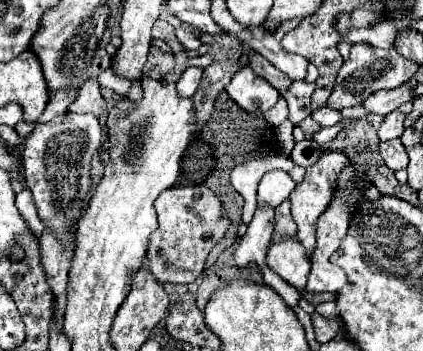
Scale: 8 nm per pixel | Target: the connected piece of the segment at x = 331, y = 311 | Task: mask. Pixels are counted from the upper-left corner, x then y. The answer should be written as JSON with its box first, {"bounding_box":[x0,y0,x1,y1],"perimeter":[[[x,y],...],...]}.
{"bounding_box":[316,301,340,319],"perimeter":[[[328,301],[328,303],[320,303],[316,305],[316,311],[324,317],[324,319],[336,319],[340,313],[338,313],[338,307],[334,301]]]}

